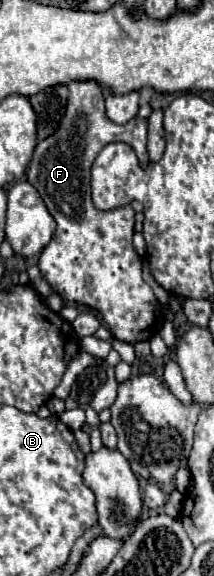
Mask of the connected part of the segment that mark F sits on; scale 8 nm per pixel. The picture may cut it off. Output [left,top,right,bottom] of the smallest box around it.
[26,81,164,343]

